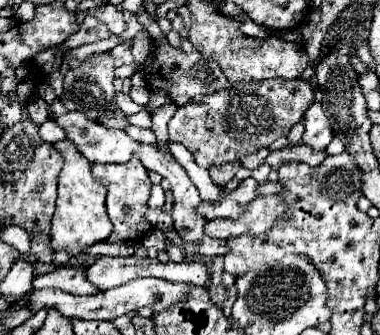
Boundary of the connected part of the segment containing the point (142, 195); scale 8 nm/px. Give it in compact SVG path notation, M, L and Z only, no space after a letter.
M130 160L126 164L92 164L92 176L96 176L108 190L106 194L106 208L108 216L114 224L114 230L106 242L134 242L136 238L142 240L146 232L150 232L150 224L146 222L146 202L150 196L150 178L148 170L138 164L138 160Z

